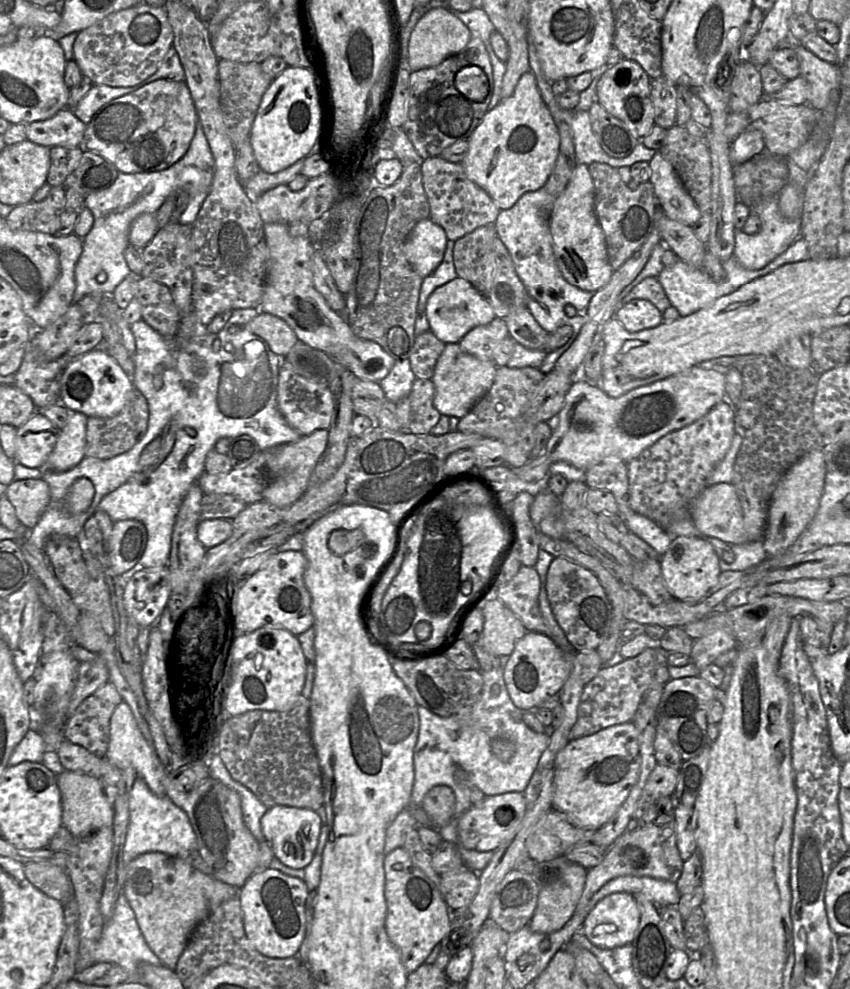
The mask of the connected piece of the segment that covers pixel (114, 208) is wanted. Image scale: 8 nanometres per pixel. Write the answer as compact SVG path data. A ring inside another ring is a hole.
M197 116L195 134L189 148L172 166L154 172L119 172L110 187L86 196L84 207L92 211L94 224L91 231L83 238L83 251L75 267L76 288L72 304L78 303L91 293L111 295L117 286L132 274L124 257L124 250L129 245L131 223L139 215L156 213L169 196L185 191L189 195L189 202L181 213L179 223L192 225L211 190L214 171L215 160ZM100 272L106 274L104 282L97 280Z

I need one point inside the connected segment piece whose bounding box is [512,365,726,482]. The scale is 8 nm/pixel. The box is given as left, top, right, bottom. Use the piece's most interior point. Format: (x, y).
(593, 427)

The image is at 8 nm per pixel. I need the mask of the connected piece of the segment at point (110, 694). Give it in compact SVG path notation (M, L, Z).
M107 681L85 698L63 724L63 735L68 741L78 744L97 757L105 757L110 740L110 720L116 707L123 701L115 685Z

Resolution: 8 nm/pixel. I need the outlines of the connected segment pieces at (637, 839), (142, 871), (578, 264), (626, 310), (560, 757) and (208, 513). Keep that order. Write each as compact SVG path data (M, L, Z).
M660 815L644 828L624 832L606 851L603 861L587 871L583 892L576 910L585 908L592 896L608 881L619 876L649 876L677 883L684 861L676 844L675 816Z
M147 852L126 865L122 893L150 949L164 966L174 970L196 926L220 904L238 896L239 889L201 872L188 859Z
M577 163L568 185L554 201L549 227L556 263L563 278L592 293L606 286L614 269L610 265L605 234L595 212L595 186L588 165Z
M634 299L620 305L615 317L629 332L655 328L663 323L662 313L646 299Z
M633 721L569 741L556 756L552 809L564 813L576 827L593 831L600 829L636 784L640 763L638 730Z
M207 494L201 499L199 522L209 519L232 520L246 507L241 498L231 494Z

